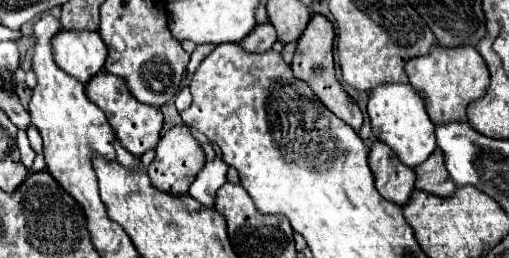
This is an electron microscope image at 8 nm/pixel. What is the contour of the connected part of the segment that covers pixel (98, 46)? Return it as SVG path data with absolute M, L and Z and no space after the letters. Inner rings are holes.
M59 30L51 38L51 46L57 66L83 84L87 84L99 70L103 70L107 46L97 32Z

